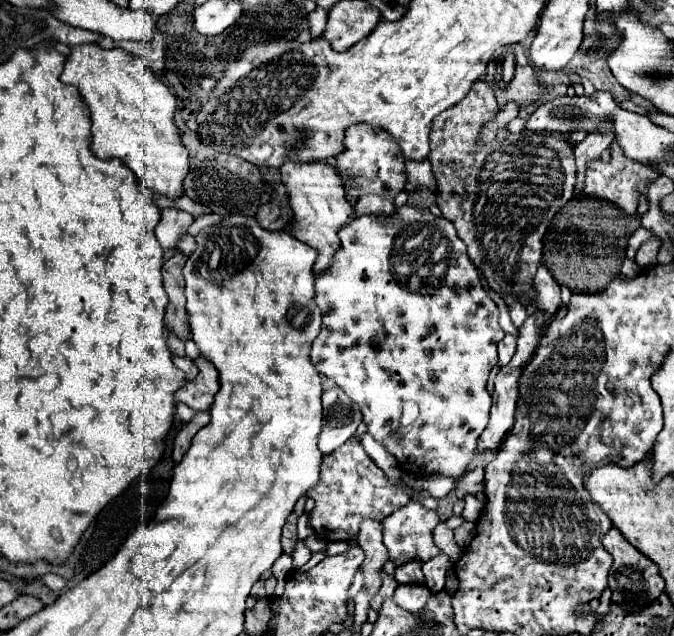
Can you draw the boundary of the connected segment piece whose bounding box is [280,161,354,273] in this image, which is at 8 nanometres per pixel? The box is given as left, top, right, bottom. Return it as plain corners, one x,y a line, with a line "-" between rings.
284,161
280,167
282,181
288,185
290,205
296,215
294,221
294,235
302,243
310,243
318,251
318,259
314,263
314,273
322,273
330,267
332,255
336,253
340,239
338,231
352,221
352,205
346,199
346,191
342,187
340,175
334,165
328,161
310,161
310,163
298,163
298,161

